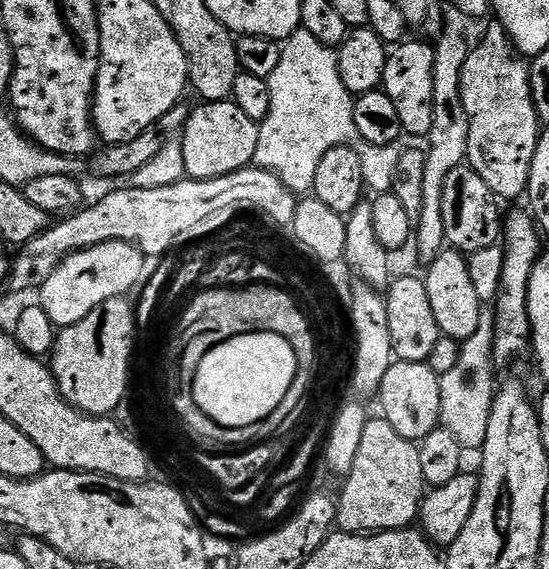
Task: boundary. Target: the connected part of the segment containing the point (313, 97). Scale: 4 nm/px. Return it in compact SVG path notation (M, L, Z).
M298 28L285 40L280 62L276 65L272 77L267 79L267 83L271 104L268 117L261 120L259 124L256 153L253 154L255 166L277 171L290 191L297 195L304 195L314 188L317 166L320 165L324 154L332 148L346 146L356 151L360 166L363 168L364 181L373 194L389 194L393 190L397 162L402 155L401 148L396 145L373 146L360 137L354 115L355 98L340 78L338 56L333 48L324 46L305 28Z

